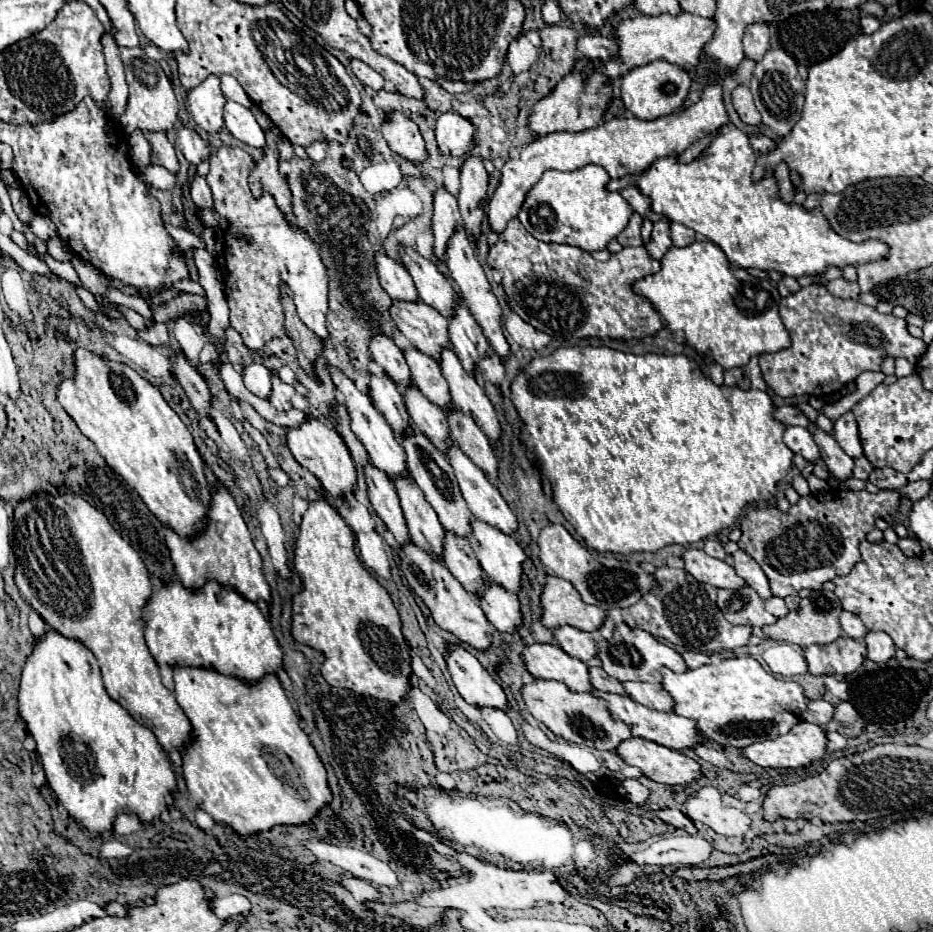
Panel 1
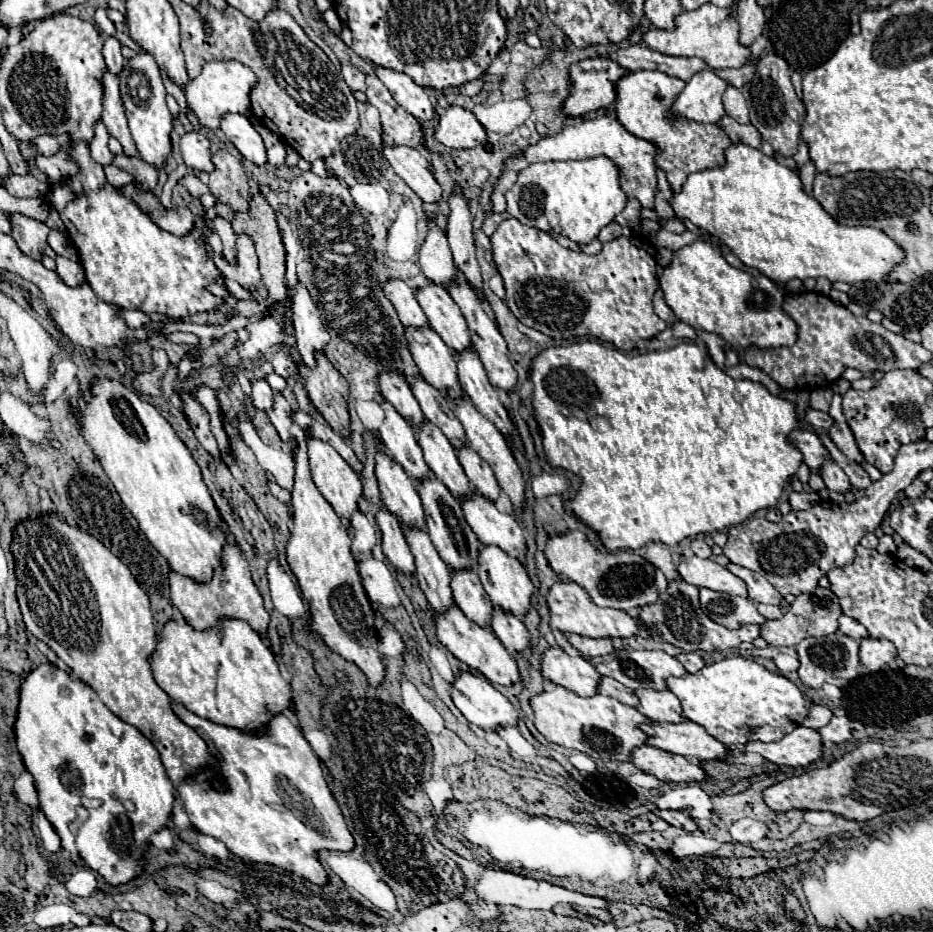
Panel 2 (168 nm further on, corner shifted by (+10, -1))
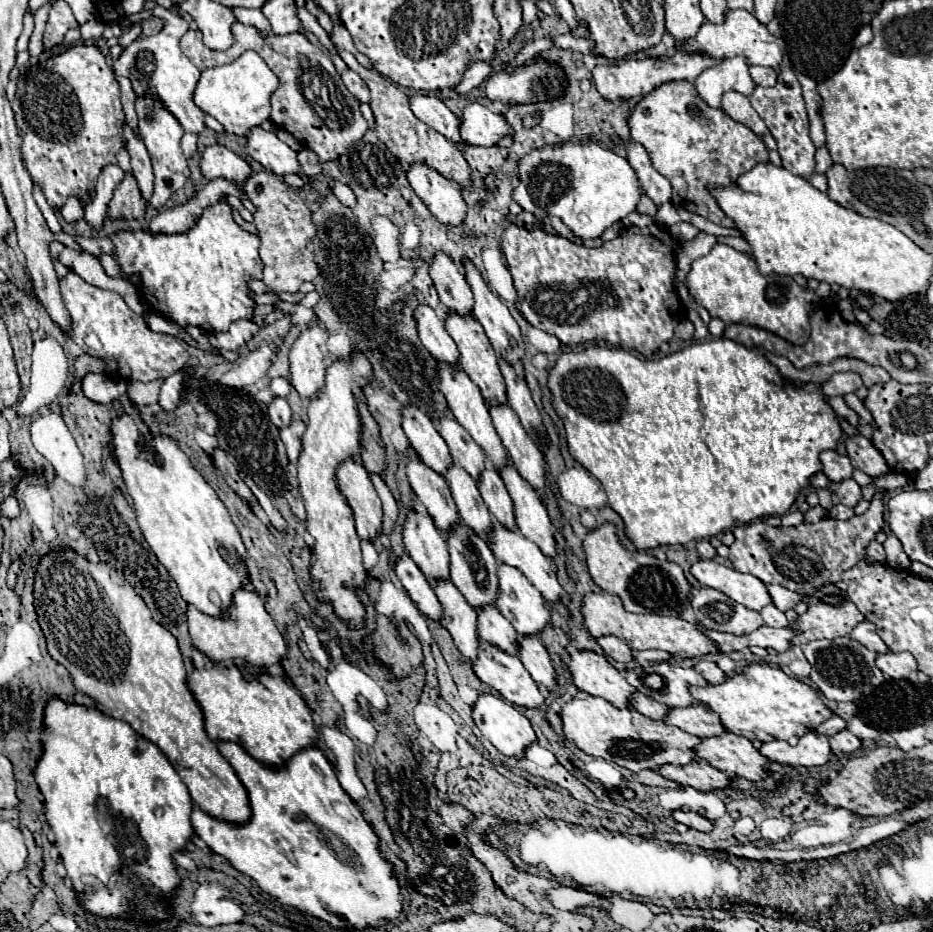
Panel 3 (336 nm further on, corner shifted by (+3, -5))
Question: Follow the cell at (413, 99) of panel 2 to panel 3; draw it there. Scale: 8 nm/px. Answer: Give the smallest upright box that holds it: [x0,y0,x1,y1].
[410,94,460,142]

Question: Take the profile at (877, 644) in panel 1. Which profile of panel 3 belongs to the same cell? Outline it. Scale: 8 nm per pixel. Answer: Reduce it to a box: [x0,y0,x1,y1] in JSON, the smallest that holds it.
[876,652,916,678]

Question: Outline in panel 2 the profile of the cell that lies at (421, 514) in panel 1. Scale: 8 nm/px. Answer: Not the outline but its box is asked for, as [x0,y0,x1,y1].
[405,528,453,614]

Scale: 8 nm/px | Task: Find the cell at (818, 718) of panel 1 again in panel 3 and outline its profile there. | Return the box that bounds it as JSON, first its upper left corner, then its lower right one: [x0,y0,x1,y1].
[816,716,846,736]

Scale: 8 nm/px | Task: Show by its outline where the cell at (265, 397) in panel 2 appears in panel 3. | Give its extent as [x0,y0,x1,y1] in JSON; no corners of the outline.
[268,396,292,428]

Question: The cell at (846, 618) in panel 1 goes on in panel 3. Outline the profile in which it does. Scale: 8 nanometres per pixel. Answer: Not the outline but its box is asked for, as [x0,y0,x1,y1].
[850,622,888,652]

